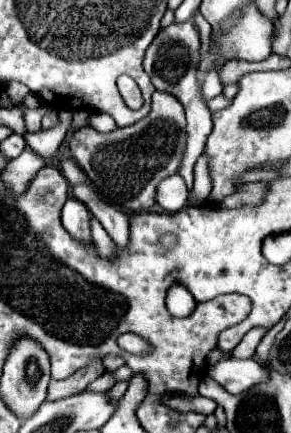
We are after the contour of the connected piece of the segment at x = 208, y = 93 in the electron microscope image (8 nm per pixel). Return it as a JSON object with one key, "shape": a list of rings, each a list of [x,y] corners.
{"shape":[[[217,63],[217,67],[211,67],[205,73],[205,81],[203,81],[205,99],[213,99],[219,95],[219,69],[221,69],[221,63]]]}

